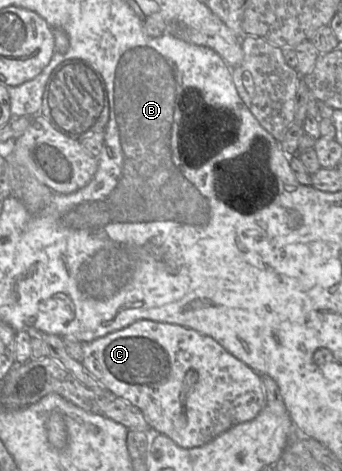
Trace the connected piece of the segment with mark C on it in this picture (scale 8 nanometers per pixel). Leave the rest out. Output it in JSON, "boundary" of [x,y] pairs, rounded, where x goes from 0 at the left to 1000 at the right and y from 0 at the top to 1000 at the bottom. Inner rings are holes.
{"boundary":[[[406,682],[240,730],[240,773],[249,783],[325,837],[401,864],[444,913],[491,926],[532,951],[576,951],[611,941],[684,902],[743,890],[778,860],[772,817],[754,790],[681,756],[623,715],[541,690],[474,682]]]}

